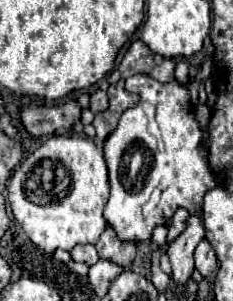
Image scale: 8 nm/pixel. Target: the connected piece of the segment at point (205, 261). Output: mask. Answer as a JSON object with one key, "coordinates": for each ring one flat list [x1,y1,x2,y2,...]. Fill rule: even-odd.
{"coordinates":[[203,239,195,249,195,267,203,277,209,277,217,271,217,257,207,239]]}

